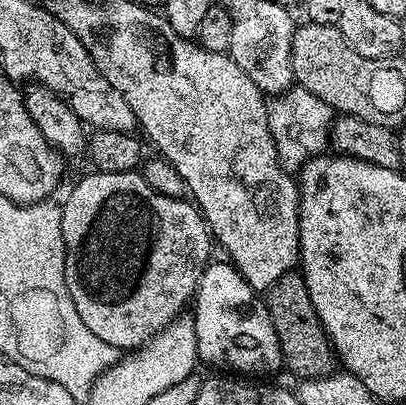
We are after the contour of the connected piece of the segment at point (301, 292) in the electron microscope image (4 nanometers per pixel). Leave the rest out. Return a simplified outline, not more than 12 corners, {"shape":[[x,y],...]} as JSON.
{"shape":[[304,276],[270,288],[267,311],[284,367],[324,377],[335,356]]}

